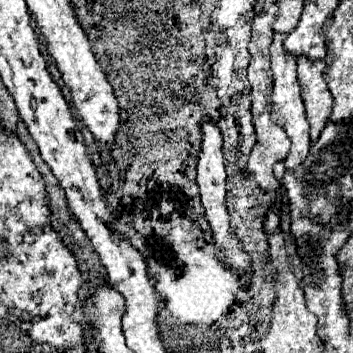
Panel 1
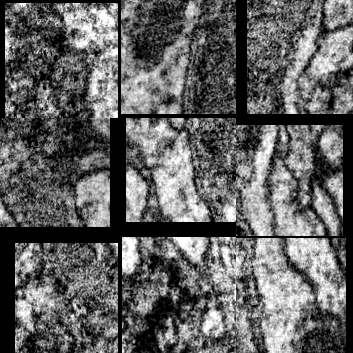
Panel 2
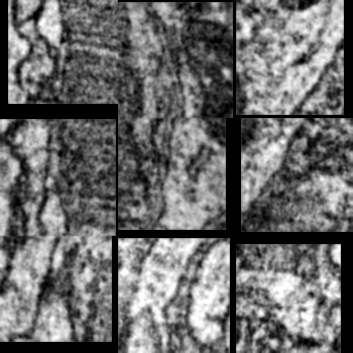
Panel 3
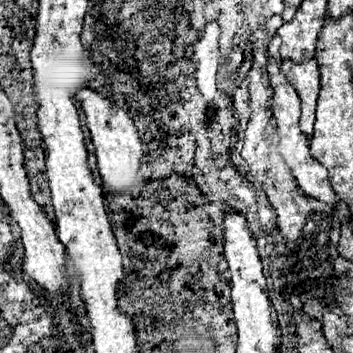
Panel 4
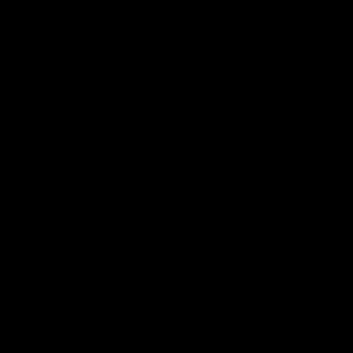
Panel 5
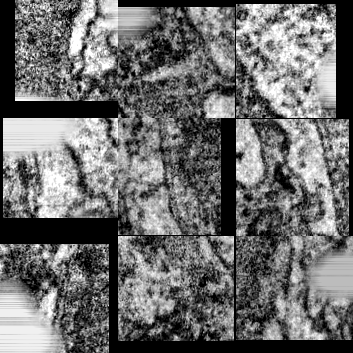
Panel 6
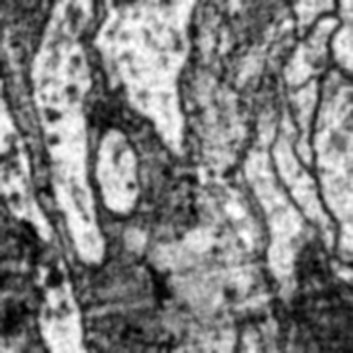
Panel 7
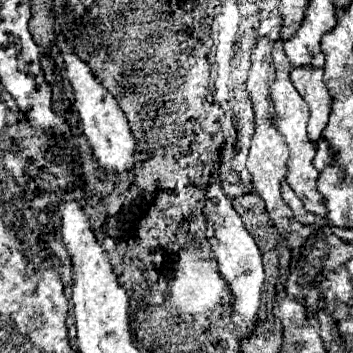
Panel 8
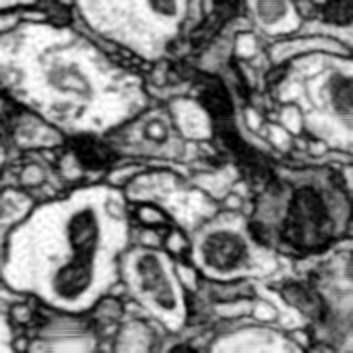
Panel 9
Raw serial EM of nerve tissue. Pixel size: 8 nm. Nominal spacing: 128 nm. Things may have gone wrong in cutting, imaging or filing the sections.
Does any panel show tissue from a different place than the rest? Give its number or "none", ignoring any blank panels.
9

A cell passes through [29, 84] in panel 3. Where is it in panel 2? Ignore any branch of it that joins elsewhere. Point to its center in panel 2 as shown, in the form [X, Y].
[335, 55]

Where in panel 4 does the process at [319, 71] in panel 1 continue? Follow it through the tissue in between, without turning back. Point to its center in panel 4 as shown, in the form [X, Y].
[304, 77]

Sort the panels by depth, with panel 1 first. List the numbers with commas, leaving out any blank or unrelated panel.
1, 8, 4, 7, 2, 6, 3

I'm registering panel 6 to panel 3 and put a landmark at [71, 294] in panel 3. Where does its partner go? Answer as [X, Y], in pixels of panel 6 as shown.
[41, 170]

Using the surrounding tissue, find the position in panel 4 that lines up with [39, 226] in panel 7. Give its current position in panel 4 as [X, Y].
[42, 222]

